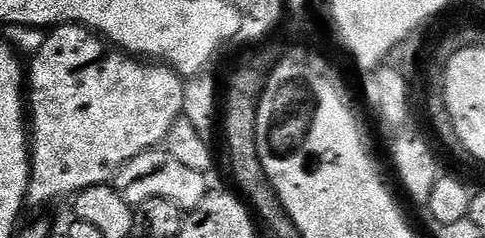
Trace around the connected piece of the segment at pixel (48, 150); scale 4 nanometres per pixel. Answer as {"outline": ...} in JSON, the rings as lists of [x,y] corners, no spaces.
{"outline":[[[63,23],[61,27],[53,28],[50,35],[38,47],[34,60],[28,63],[28,130],[30,132],[30,184],[26,194],[27,204],[32,208],[42,207],[45,203],[54,203],[57,199],[73,197],[79,191],[88,189],[92,185],[110,183],[123,165],[132,161],[145,151],[161,148],[168,137],[168,129],[177,119],[183,118],[184,109],[184,79],[173,67],[163,66],[162,71],[106,71],[113,63],[122,63],[128,59],[127,52],[121,49],[109,49],[101,35],[93,32],[88,27],[80,27],[76,23]]]}

